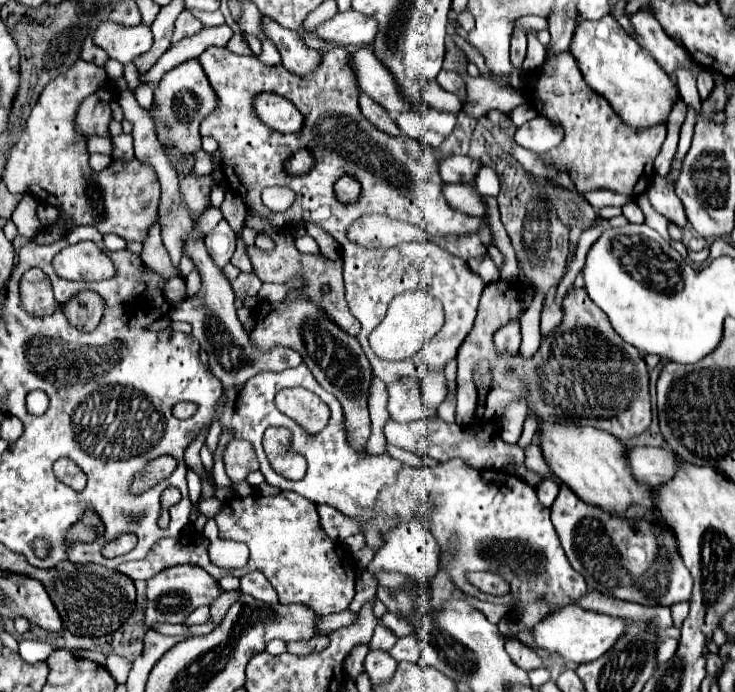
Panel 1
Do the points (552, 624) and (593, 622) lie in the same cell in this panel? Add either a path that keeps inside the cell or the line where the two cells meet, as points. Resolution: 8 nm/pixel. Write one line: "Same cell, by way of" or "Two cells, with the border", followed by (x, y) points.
Same cell, by way of (574, 625)

